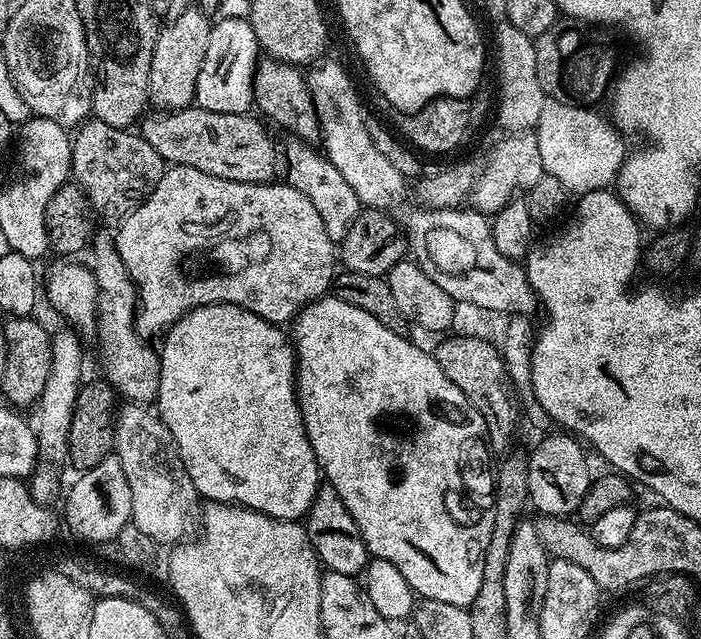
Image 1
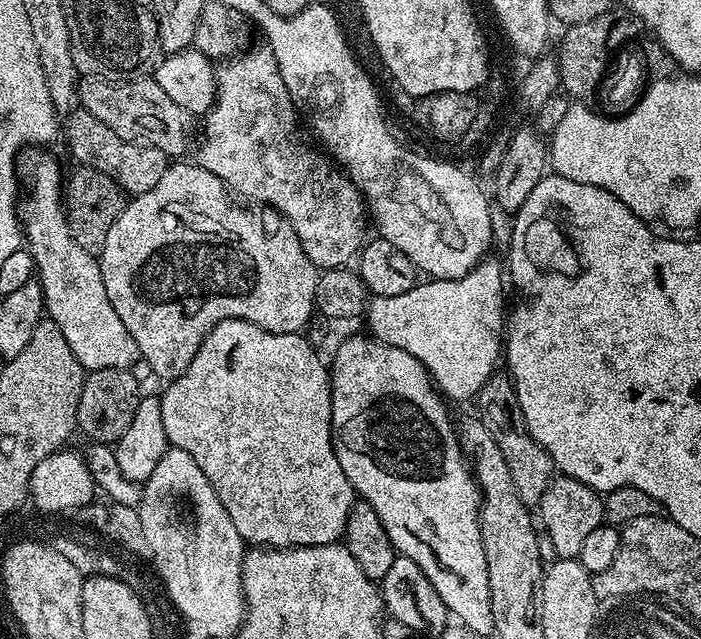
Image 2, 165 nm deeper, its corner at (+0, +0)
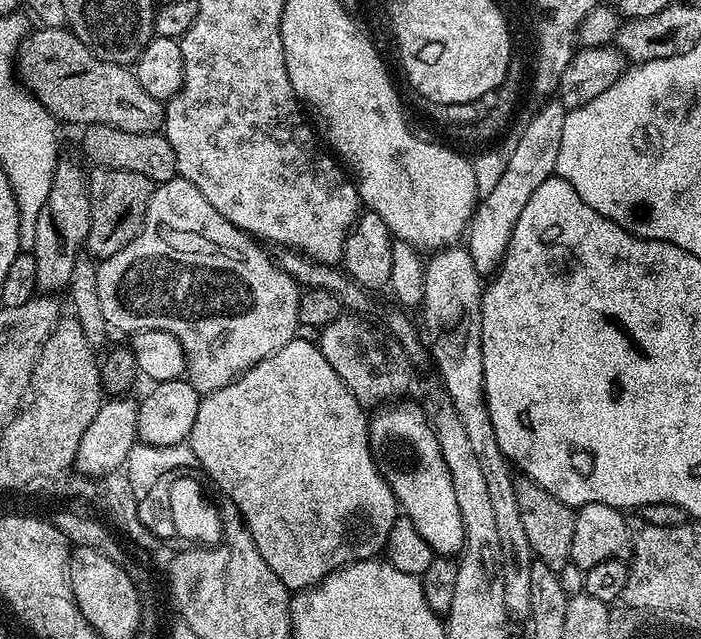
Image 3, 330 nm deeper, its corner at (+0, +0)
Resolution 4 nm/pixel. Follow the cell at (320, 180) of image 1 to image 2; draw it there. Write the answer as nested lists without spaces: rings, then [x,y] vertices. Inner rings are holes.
[[[252,46],[243,54],[221,64],[224,65],[219,65],[216,77],[216,100],[203,117],[204,141],[194,156],[195,163],[210,170],[210,174],[217,176],[241,201],[281,212],[290,226],[294,226],[294,234],[298,234],[298,242],[302,242],[306,258],[310,258],[317,269],[351,265],[366,243],[364,231],[368,224],[370,228],[364,197],[315,143],[308,144],[296,104],[290,98],[290,90],[286,90],[286,82],[282,82],[282,74],[278,74],[278,62],[274,54],[267,46]]]

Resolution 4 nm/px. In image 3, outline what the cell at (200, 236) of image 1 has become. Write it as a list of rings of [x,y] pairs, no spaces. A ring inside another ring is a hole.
[[[177,178],[168,180],[164,184],[155,185],[140,233],[125,248],[118,250],[118,254],[99,261],[96,273],[98,274],[98,302],[102,302],[102,314],[108,325],[113,329],[121,328],[125,334],[133,332],[172,334],[184,351],[184,357],[188,363],[186,378],[194,386],[194,390],[201,394],[222,390],[222,386],[231,384],[233,380],[238,379],[247,368],[253,368],[267,356],[272,356],[278,350],[282,350],[282,346],[286,346],[298,336],[296,328],[298,329],[300,324],[298,306],[302,291],[301,285],[297,284],[294,278],[290,278],[290,274],[286,274],[280,269],[279,263],[273,257],[271,260],[259,247],[263,248],[248,233],[243,232],[241,228],[234,227],[226,218],[222,218],[222,214],[218,214],[218,210],[214,210],[214,206],[210,206],[210,202],[206,202],[206,198],[202,198],[202,190],[198,190],[198,186],[194,186],[190,181]]]

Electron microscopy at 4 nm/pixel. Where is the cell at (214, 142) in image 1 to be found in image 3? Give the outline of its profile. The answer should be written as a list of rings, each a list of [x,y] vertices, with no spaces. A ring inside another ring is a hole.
[[[40,26],[37,29],[37,32],[36,29],[29,31],[20,43],[20,48],[16,51],[14,68],[20,83],[36,97],[36,100],[42,102],[42,106],[46,106],[46,110],[56,117],[57,121],[64,123],[65,120],[68,124],[80,124],[79,126],[105,124],[114,126],[118,130],[126,130],[130,134],[160,132],[163,129],[164,104],[150,98],[150,94],[142,90],[136,73],[131,67],[98,58],[67,27]]]

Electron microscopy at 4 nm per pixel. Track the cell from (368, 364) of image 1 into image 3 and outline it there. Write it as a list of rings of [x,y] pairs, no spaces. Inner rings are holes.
[[[404,402],[385,403],[371,413],[368,441],[372,456],[403,515],[414,522],[414,530],[422,534],[437,557],[455,557],[463,546],[464,528],[451,476],[439,450],[438,438],[419,403],[400,403]]]

